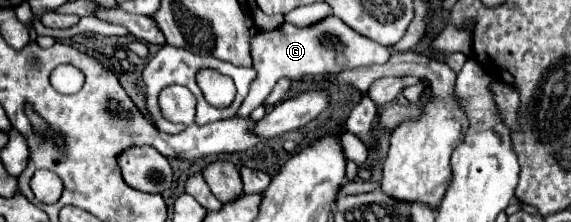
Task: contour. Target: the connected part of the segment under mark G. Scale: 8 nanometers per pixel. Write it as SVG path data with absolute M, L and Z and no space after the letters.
M328 16L326 20L308 28L282 24L272 32L258 32L252 38L252 60L254 60L256 80L252 82L250 92L238 110L238 116L242 118L250 118L250 112L264 104L274 84L282 78L300 80L304 76L330 76L330 74L336 74L336 68L360 68L360 66L386 64L390 60L390 52L388 48L374 44L366 36L360 36L336 16Z

